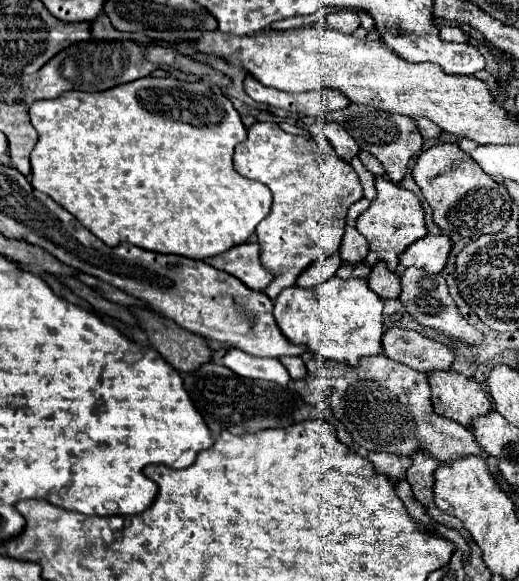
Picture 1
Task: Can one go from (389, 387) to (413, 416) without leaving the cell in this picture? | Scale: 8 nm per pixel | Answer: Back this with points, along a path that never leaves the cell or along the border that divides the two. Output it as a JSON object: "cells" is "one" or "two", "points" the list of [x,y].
{"cells":"one","points":[[394,403]]}

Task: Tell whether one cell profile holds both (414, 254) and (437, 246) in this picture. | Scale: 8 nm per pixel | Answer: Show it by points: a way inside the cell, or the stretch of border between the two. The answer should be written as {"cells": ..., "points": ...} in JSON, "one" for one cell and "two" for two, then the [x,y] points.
{"cells":"one","points":[[425,251]]}

